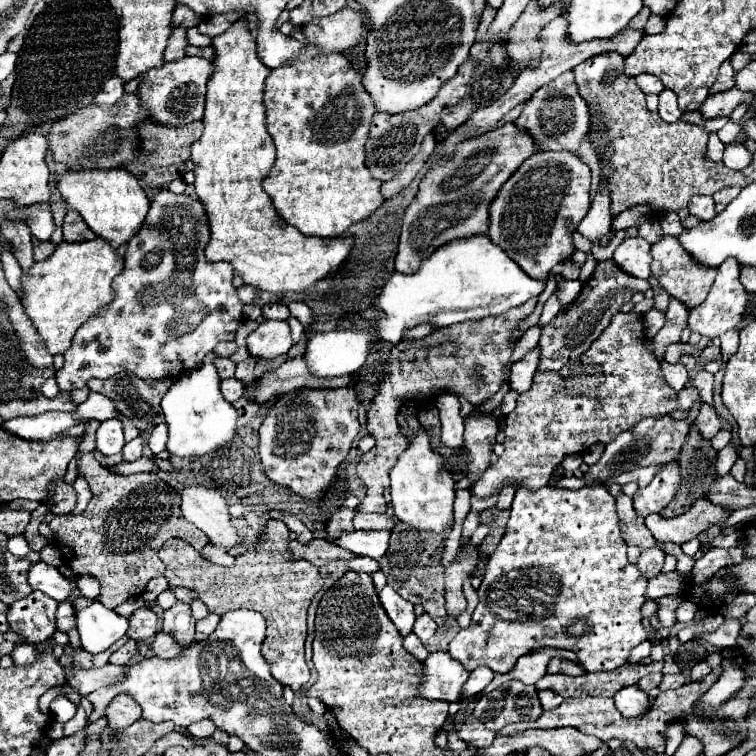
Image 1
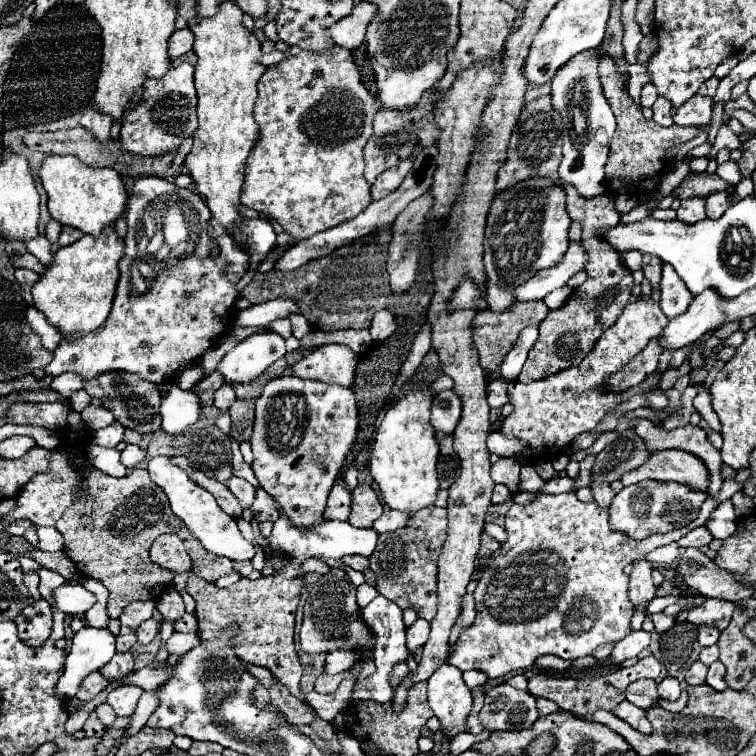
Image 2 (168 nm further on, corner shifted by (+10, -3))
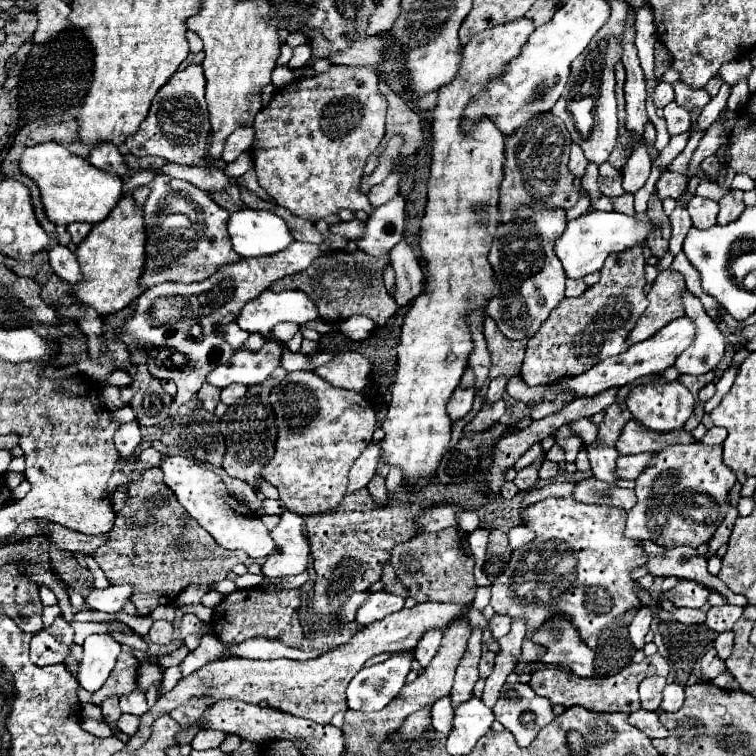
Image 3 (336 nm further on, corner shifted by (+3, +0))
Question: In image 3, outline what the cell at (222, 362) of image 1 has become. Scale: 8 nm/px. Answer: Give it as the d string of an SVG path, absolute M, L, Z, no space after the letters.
M203 384L201 386L201 390L199 390L199 402L201 402L201 406L205 408L205 410L209 410L209 412L215 412L215 406L219 404L219 388L215 388L215 386L211 386L211 384Z

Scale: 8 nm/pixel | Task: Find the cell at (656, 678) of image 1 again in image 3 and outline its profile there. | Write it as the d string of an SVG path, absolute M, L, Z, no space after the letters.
M651 676L651 678L645 678L639 686L639 694L641 694L641 708L643 710L651 710L651 712L657 712L659 706L661 706L661 692L665 688L665 678L659 678L659 676Z

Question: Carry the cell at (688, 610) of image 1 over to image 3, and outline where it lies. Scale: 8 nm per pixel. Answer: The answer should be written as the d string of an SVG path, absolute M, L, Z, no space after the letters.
M723 604L723 606L713 606L707 612L707 620L705 624L715 630L715 632L727 632L733 628L733 624L741 618L743 608L741 606L731 606L731 604Z

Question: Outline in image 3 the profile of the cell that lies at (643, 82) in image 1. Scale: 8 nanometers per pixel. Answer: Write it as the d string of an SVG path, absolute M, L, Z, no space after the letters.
M659 82L653 94L653 102L657 108L665 108L669 102L673 102L673 86L667 82Z

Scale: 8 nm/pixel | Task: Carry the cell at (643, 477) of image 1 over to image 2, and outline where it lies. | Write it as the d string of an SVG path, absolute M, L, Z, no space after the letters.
M656 451L654 457L650 457L650 461L642 465L642 469L638 467L626 473L626 477L622 477L620 481L624 485L634 485L646 479L676 481L690 485L690 489L702 489L704 493L708 493L710 485L710 473L704 461L686 451Z

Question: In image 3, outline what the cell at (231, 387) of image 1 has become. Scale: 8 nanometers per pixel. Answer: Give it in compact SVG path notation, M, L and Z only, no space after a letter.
M233 384L233 386L227 386L221 390L221 402L223 404L235 404L237 398L241 398L243 394L247 392L247 386L245 384Z

